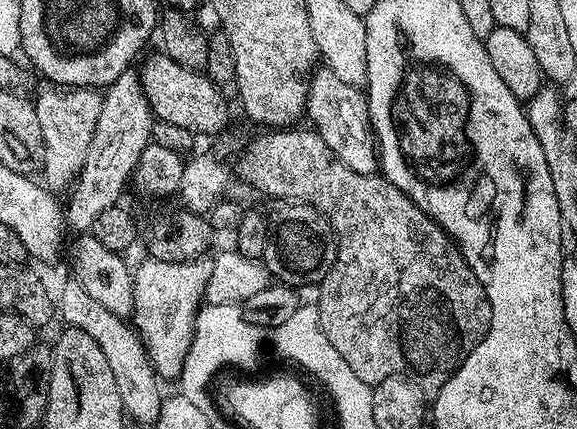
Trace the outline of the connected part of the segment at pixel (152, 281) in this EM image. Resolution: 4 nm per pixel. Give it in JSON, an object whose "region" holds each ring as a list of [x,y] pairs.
{"region":[[[145,258],[140,267],[135,268],[133,279],[133,309],[130,319],[133,328],[137,331],[142,345],[145,347],[149,361],[153,363],[155,374],[161,379],[177,380],[183,371],[184,361],[191,343],[194,341],[195,319],[203,304],[207,280],[212,277],[211,258],[198,258],[194,261],[176,263],[175,261],[160,261],[154,258]]]}

